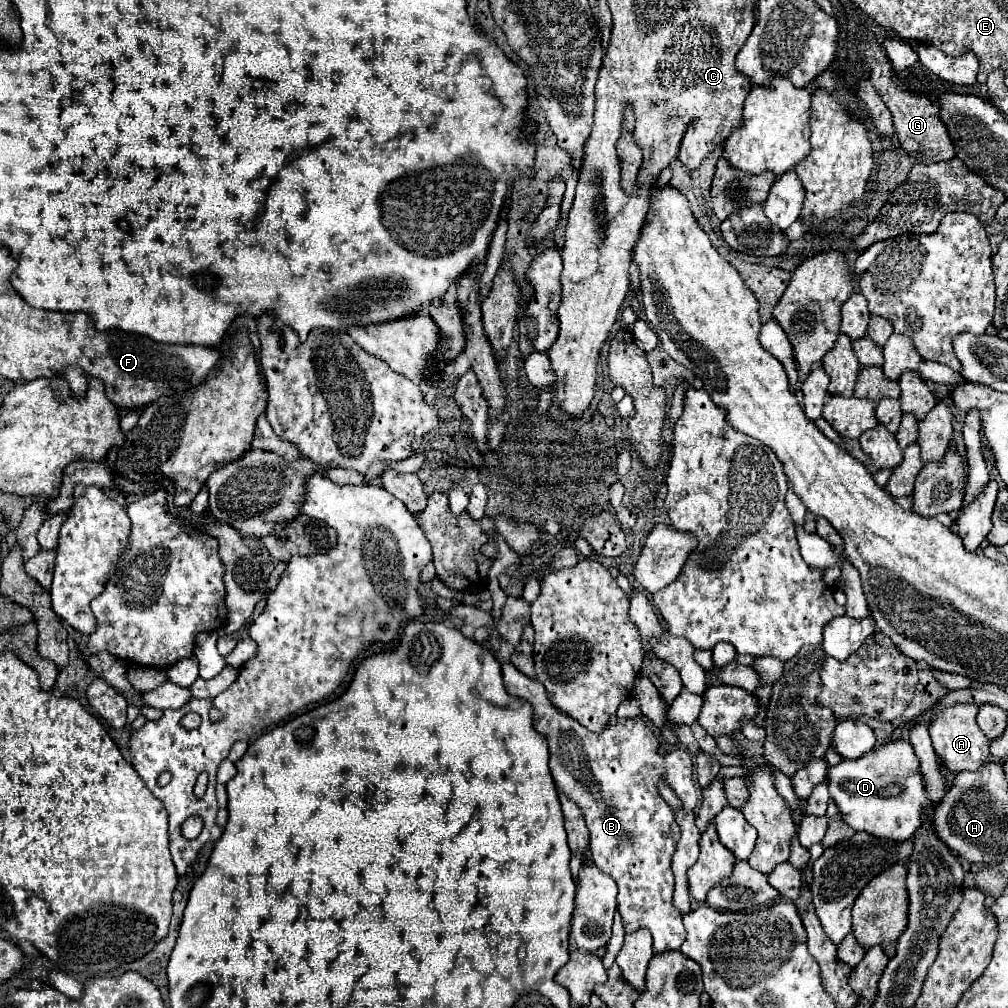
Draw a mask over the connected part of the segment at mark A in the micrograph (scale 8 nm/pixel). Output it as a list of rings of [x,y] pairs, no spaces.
[[[961,703],[961,705],[953,705],[951,709],[945,709],[929,725],[929,735],[931,735],[931,741],[933,741],[933,749],[935,749],[937,757],[941,759],[941,763],[947,769],[951,769],[953,773],[959,773],[959,771],[965,771],[965,769],[975,771],[989,759],[989,739],[979,729],[979,725],[975,721],[975,715],[977,715],[977,705]]]

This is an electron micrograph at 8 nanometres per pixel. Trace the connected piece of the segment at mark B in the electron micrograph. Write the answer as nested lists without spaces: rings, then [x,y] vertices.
[[[503,663],[503,681],[511,695],[517,695],[529,701],[535,709],[535,729],[547,737],[549,743],[549,767],[553,781],[561,793],[567,793],[571,801],[583,809],[585,823],[591,835],[591,855],[593,863],[607,873],[619,887],[619,913],[623,917],[625,933],[633,933],[641,927],[649,929],[653,935],[653,949],[655,953],[679,949],[685,941],[685,927],[683,917],[673,907],[673,871],[671,871],[671,857],[675,853],[675,845],[681,837],[681,829],[675,821],[673,809],[663,801],[659,793],[659,783],[665,781],[675,795],[681,799],[685,811],[693,811],[697,805],[697,793],[693,785],[693,757],[685,749],[675,749],[669,755],[659,755],[659,741],[653,733],[653,727],[645,721],[643,715],[619,719],[617,725],[607,725],[601,733],[591,733],[587,727],[579,725],[573,717],[567,717],[561,709],[551,705],[543,685],[527,675],[519,673],[511,663]]]

